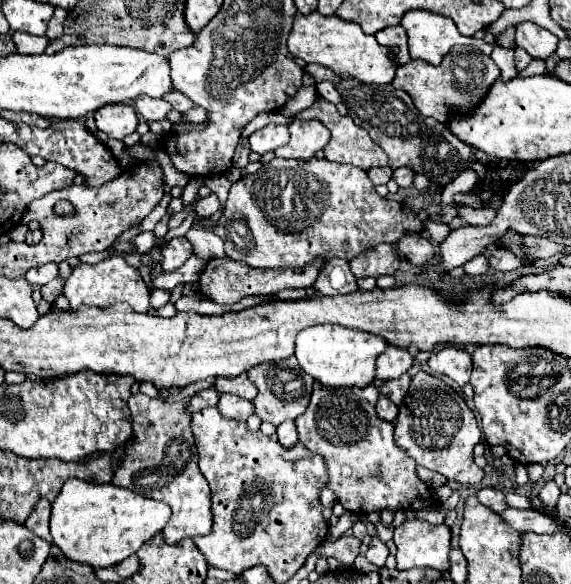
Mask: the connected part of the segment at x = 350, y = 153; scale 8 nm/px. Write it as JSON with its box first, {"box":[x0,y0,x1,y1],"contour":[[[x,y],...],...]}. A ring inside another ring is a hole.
{"box":[296,96,387,170],"contour":[[[317,96],[313,106],[309,106],[309,108],[299,112],[296,117],[305,120],[321,120],[331,130],[331,140],[323,148],[327,160],[339,162],[339,164],[351,164],[351,166],[357,166],[361,170],[367,170],[367,168],[373,168],[373,166],[387,166],[385,152],[381,152],[381,148],[369,138],[369,134],[361,126],[353,124],[353,120],[349,116],[339,116],[337,108],[331,102],[327,102],[325,98]]]}

